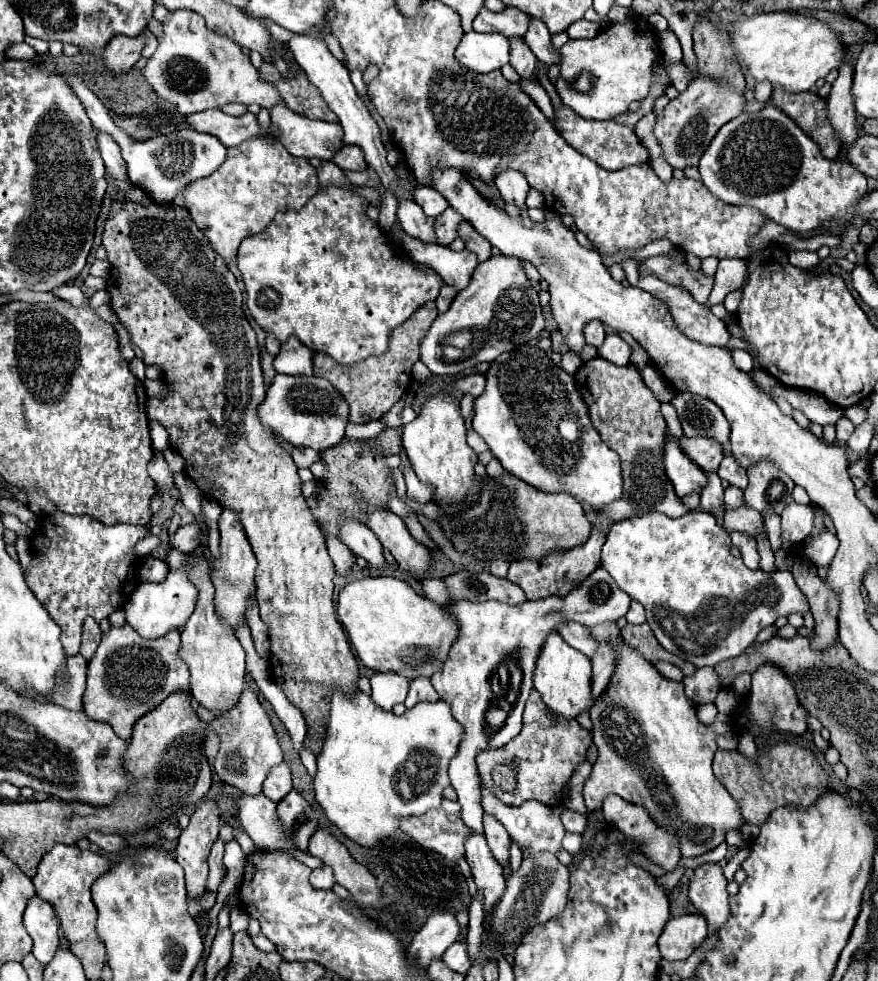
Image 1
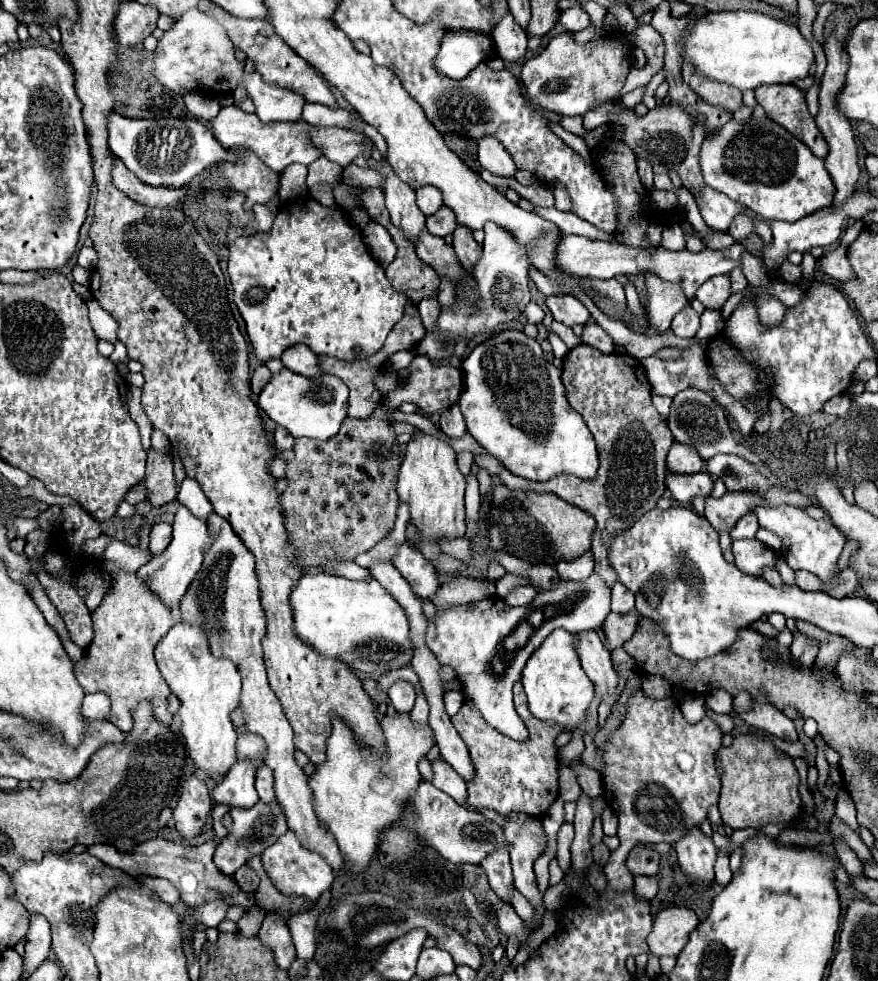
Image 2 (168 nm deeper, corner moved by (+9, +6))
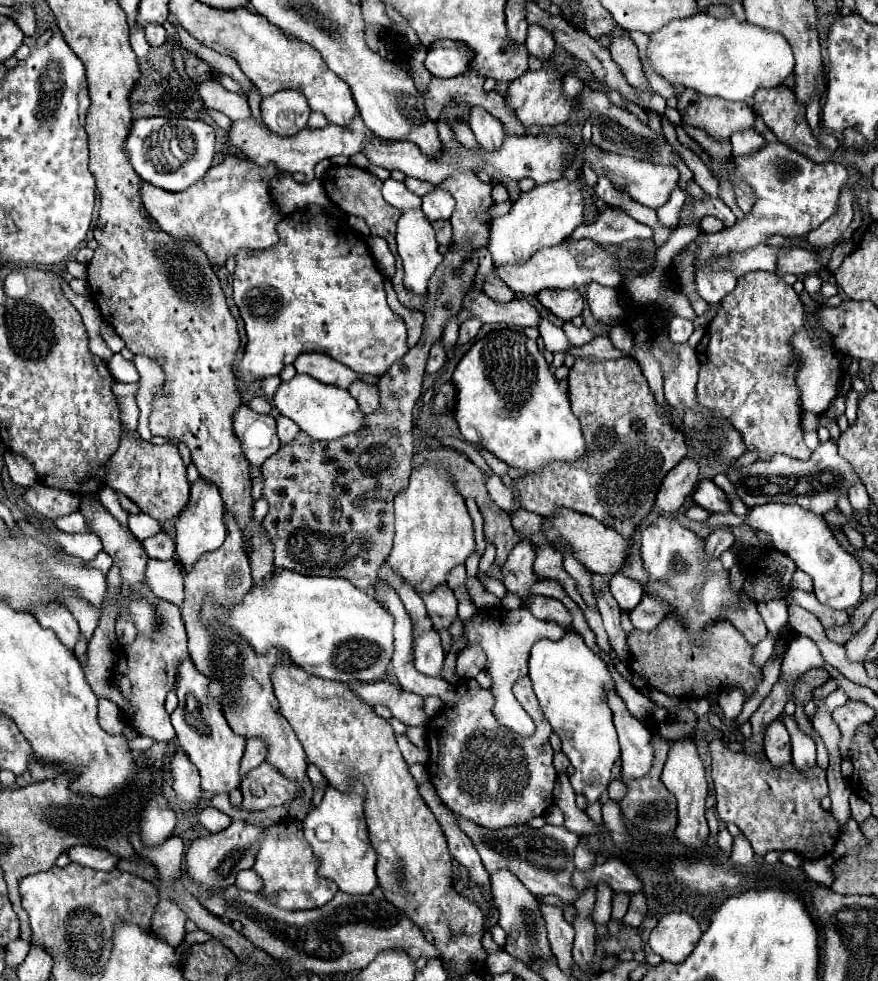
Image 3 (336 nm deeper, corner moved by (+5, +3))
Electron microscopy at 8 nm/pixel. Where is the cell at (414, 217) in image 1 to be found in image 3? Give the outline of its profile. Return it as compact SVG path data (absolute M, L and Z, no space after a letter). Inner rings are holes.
M472 285L472 291L468 295L464 295L464 309L470 311L470 317L480 319L484 325L506 323L506 325L514 325L514 327L536 327L538 319L540 319L540 313L526 299L512 299L510 303L496 303L494 299L488 299L488 295L484 295L474 285Z

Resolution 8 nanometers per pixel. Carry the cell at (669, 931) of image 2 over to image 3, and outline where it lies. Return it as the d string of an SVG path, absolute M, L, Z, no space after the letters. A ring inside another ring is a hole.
M668 913L660 917L658 925L650 933L650 949L664 961L682 963L692 953L702 931L696 919L688 913Z

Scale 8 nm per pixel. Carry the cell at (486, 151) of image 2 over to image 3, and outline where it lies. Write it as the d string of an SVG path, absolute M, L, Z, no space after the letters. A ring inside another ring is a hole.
M472 109L470 117L468 117L470 129L474 131L478 143L482 145L484 151L492 153L500 149L500 143L504 141L506 133L502 129L502 123L498 119L494 119L490 113L486 113L484 109Z

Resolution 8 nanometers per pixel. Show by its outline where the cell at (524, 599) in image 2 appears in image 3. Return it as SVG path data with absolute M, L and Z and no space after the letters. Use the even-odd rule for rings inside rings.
M530 595L526 607L528 607L528 611L530 611L536 619L556 621L556 623L568 627L570 631L574 631L574 627L572 627L572 617L570 617L568 609L562 605L562 601L552 599L552 597L544 597L544 595Z

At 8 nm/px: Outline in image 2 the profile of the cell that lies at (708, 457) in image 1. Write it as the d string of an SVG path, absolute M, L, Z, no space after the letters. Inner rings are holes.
M674 442L666 458L666 468L672 474L696 474L702 470L702 460L686 444Z

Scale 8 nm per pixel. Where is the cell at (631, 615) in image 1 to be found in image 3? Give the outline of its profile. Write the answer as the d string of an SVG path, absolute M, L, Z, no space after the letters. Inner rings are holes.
M622 573L614 575L614 579L610 583L610 591L612 591L612 595L618 601L618 605L620 605L622 611L634 609L640 603L642 595L644 595L642 583L636 581L636 579L628 579Z

